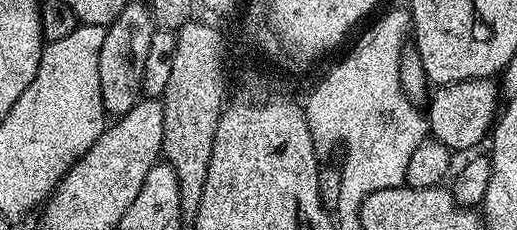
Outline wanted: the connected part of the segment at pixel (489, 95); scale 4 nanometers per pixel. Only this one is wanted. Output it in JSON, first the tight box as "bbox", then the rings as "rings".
{"bbox":[428,78,500,152],"rings":[[[489,78],[439,86],[428,99],[428,130],[434,139],[452,152],[470,150],[487,141],[500,110],[500,86]]]}

